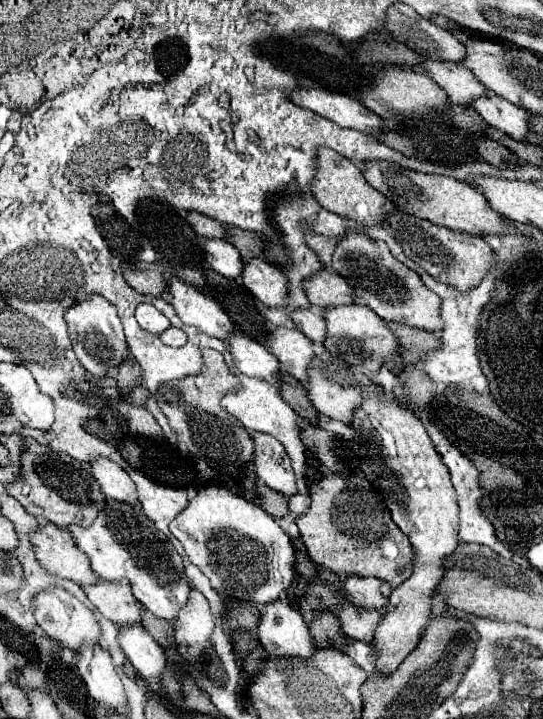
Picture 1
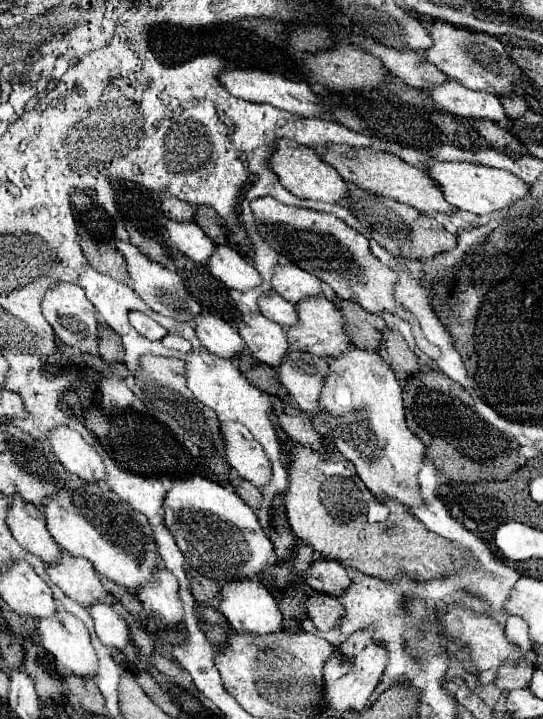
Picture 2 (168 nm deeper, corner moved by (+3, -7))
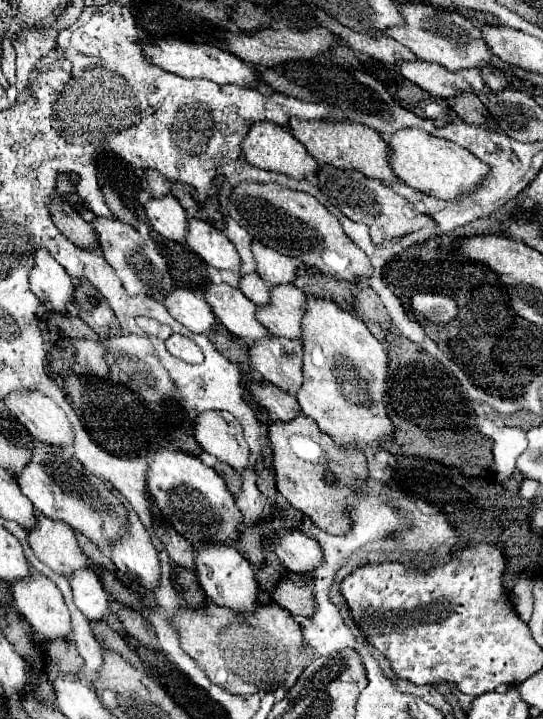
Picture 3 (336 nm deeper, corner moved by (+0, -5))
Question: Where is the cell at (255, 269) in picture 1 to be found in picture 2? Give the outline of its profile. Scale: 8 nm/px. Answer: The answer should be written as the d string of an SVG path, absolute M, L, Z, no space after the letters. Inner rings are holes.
M217 244L213 256L207 262L209 272L219 278L227 288L249 290L261 282L259 272L227 244Z

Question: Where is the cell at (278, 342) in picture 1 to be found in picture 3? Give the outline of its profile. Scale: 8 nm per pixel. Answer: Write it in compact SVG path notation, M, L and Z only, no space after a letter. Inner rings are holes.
M210 284L204 294L216 318L234 336L246 340L248 344L270 336L266 326L262 326L256 318L256 304L248 300L238 288L232 288L228 284Z

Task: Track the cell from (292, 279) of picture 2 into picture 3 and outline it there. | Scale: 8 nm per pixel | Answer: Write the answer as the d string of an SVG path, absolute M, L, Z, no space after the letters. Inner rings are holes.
M256 242L252 244L252 252L256 258L256 270L258 276L270 284L270 286L280 286L280 284L292 284L296 280L296 270L298 264L294 258L282 256L272 248L266 248L264 244Z

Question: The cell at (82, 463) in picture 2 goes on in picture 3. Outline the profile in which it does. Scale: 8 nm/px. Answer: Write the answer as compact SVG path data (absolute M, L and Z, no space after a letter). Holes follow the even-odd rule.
M14 392L4 400L28 432L50 446L74 446L74 428L64 410L40 392Z

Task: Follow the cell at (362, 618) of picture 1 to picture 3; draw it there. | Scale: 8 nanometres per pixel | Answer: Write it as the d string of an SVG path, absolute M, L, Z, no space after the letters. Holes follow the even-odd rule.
M284 576L278 584L276 584L276 592L272 594L274 602L282 608L286 608L288 612L292 612L294 616L314 616L318 604L314 600L314 586L312 586L312 578L300 578L296 582L292 582L292 576Z

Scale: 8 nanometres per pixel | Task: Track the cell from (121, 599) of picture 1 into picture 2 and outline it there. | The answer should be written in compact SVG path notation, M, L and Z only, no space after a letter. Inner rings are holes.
M63 552L55 564L47 564L47 576L81 606L95 604L95 600L105 602L105 588L87 558Z

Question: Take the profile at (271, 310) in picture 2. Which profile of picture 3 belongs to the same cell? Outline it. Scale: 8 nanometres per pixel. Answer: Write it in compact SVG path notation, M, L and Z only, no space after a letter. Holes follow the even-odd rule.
M246 274L240 282L240 290L254 302L254 304L268 304L270 300L270 286L258 278L258 274Z

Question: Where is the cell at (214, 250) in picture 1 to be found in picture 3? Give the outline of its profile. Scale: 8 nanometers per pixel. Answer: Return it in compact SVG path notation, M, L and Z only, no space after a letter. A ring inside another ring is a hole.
M174 196L150 198L146 202L146 214L158 234L172 242L186 242L188 214Z

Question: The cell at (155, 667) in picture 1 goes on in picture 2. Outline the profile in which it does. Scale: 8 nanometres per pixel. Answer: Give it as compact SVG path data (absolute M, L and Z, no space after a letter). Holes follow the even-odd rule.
M97 602L97 604L87 606L87 612L93 618L97 638L105 646L119 648L119 650L125 650L129 646L131 638L129 638L127 620L119 612L115 612L113 606L105 602Z

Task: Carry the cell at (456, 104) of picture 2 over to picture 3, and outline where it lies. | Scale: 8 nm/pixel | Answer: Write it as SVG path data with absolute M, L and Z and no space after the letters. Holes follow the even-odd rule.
M404 62L400 68L400 74L420 86L422 90L430 92L436 98L452 98L458 92L470 92L470 94L482 94L486 90L486 84L478 70L462 70L462 72L448 72L444 66L434 62Z

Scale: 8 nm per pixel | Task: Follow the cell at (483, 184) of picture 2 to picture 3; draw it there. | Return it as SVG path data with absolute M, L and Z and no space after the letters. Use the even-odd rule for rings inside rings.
M398 130L388 140L392 148L392 170L396 176L416 190L422 190L434 198L442 198L446 202L458 202L462 196L472 196L476 188L490 176L490 166L476 158L466 148L436 138L424 130Z

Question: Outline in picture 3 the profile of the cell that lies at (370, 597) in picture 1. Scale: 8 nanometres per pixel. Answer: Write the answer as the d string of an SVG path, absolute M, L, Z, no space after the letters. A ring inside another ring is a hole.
M286 530L278 534L276 556L294 574L312 574L316 566L322 566L324 554L316 540L308 538L302 530Z

